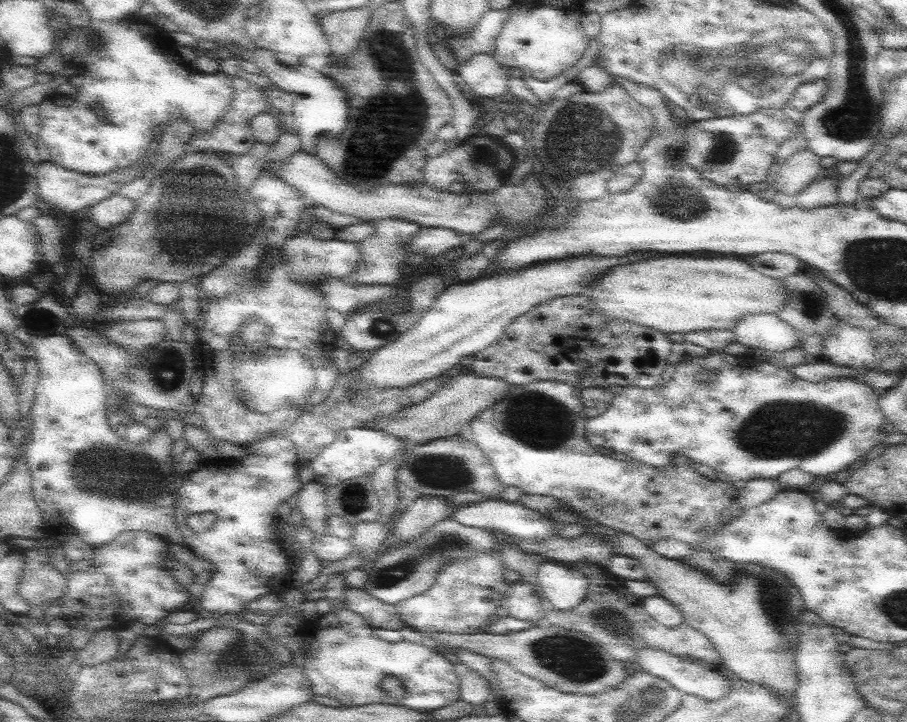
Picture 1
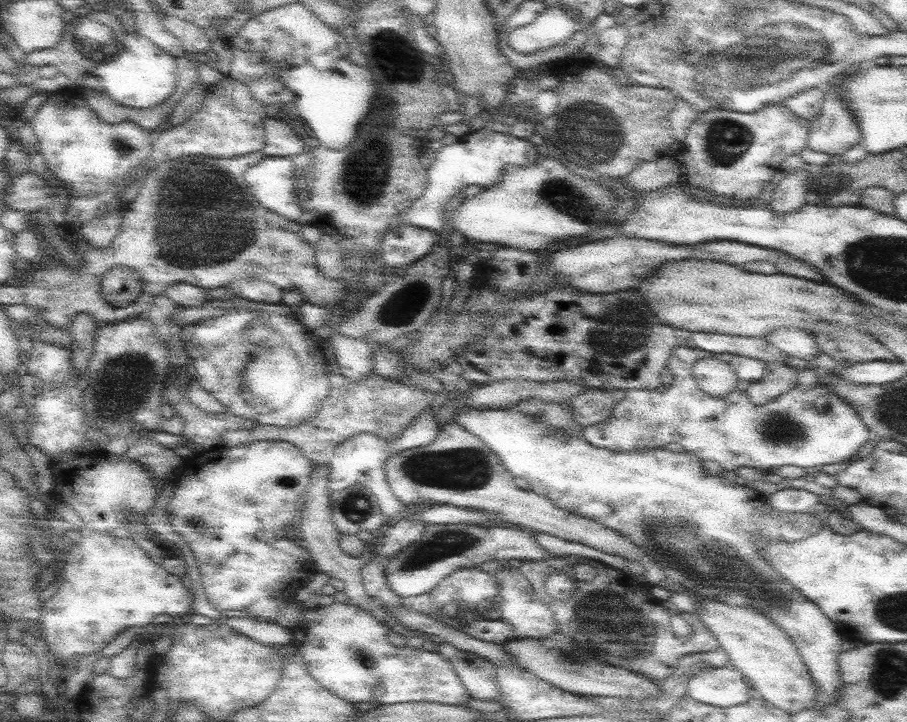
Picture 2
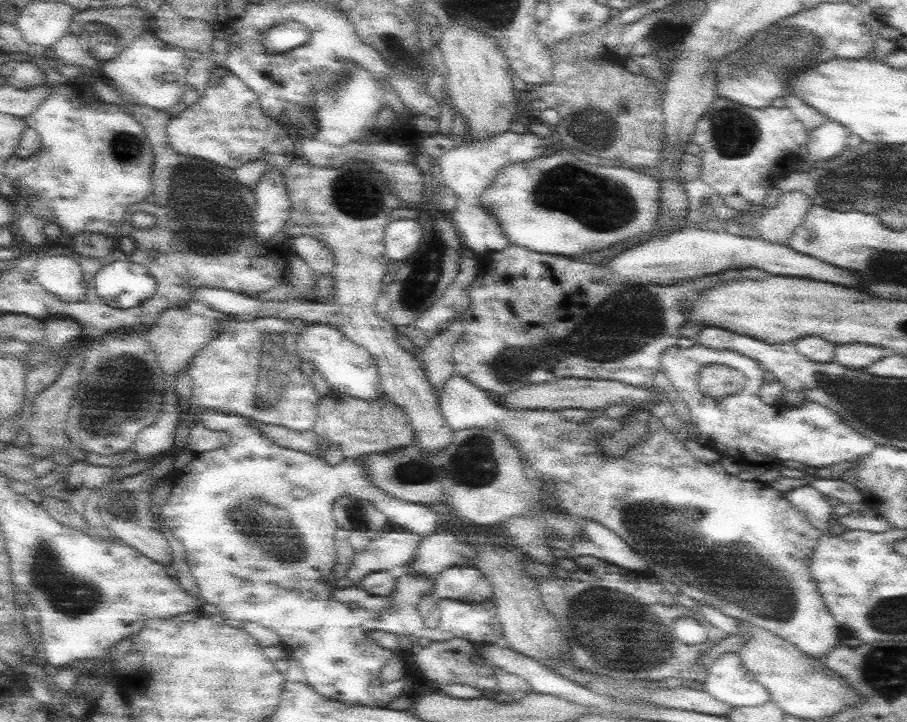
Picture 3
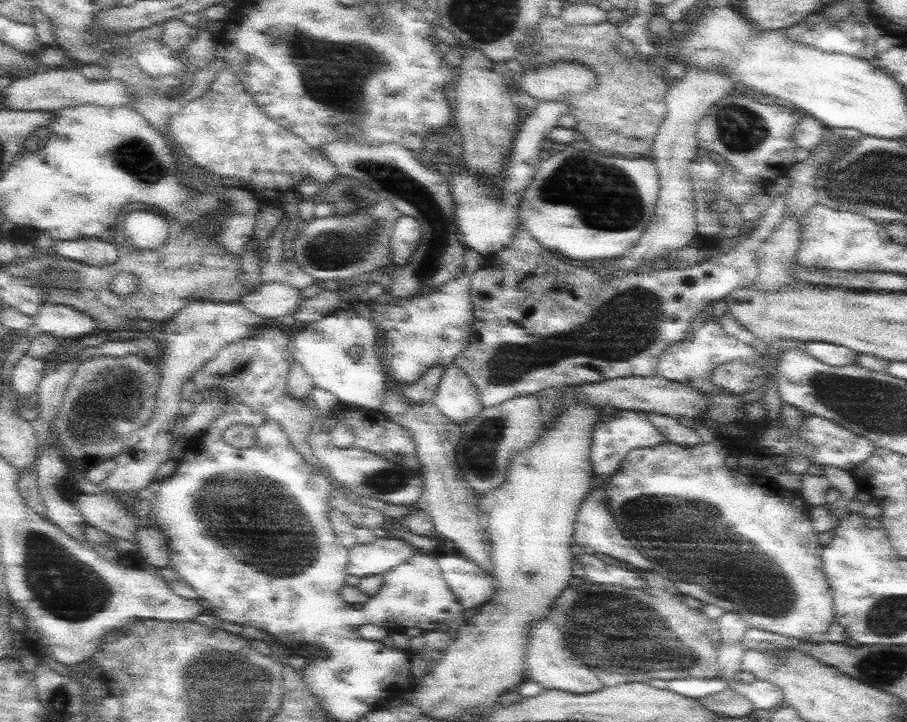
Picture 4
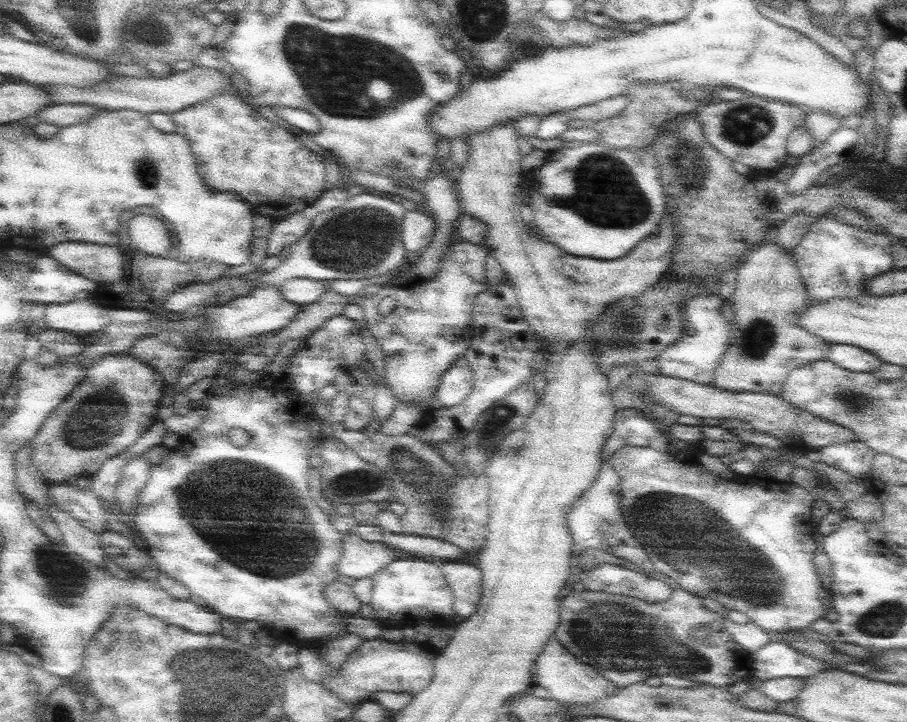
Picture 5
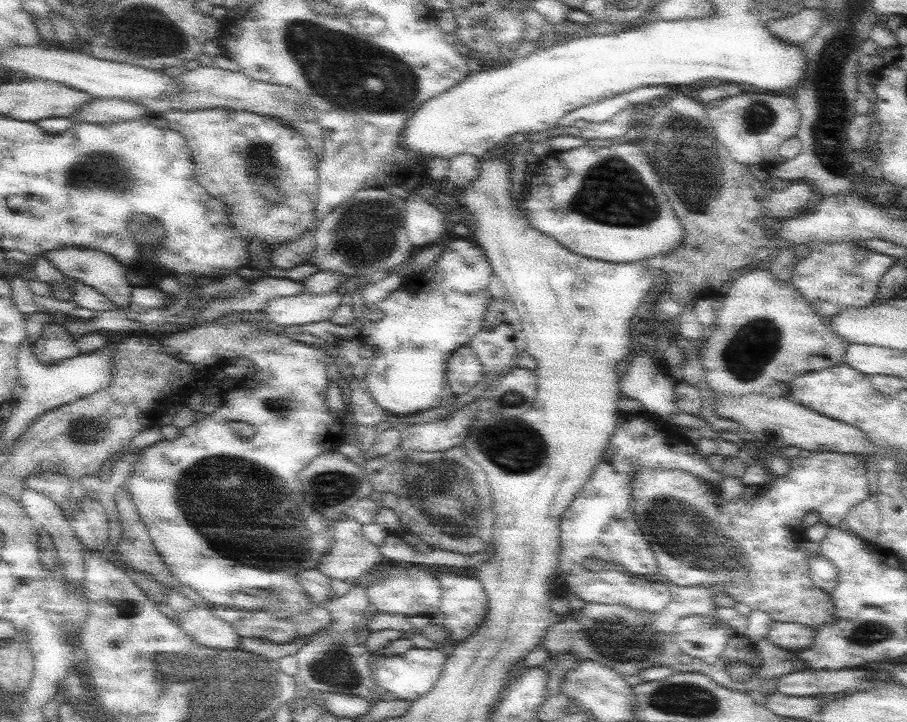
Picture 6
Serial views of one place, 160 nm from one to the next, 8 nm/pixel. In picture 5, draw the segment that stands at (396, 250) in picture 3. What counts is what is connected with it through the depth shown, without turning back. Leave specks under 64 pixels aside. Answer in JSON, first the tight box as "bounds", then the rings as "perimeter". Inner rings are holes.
{"bounds":[401,208,436,259],"perimeter":[[[419,208],[406,212],[401,233],[404,250],[408,252],[410,259],[424,252],[430,245],[436,227],[434,218],[428,212]]]}

